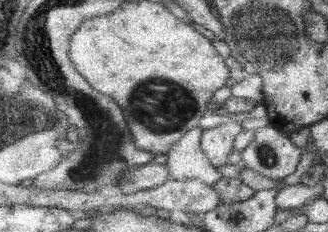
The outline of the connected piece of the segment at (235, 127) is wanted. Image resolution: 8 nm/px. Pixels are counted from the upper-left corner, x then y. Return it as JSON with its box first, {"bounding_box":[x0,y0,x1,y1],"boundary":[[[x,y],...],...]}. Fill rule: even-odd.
{"bounding_box":[201,117,241,167],"boundary":[[[231,117],[230,121],[224,119],[219,126],[204,131],[201,145],[215,167],[228,164],[228,156],[234,150],[234,141],[241,132],[240,121]]]}

